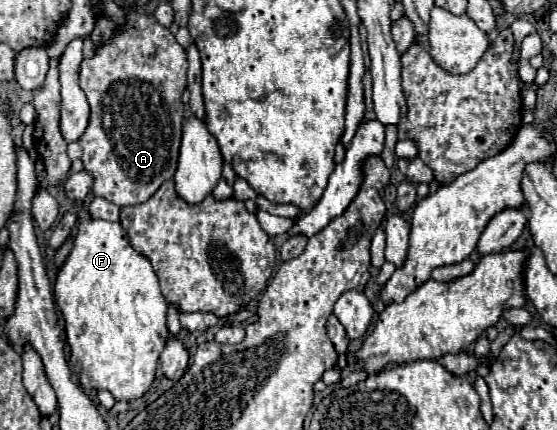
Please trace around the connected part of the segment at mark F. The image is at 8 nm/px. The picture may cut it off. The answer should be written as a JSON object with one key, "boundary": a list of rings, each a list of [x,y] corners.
{"boundary":[[[90,219],[90,221],[84,221],[80,223],[80,229],[78,229],[78,235],[74,239],[74,247],[66,259],[66,263],[62,265],[62,269],[58,271],[58,277],[56,277],[56,285],[54,285],[54,297],[56,297],[56,305],[64,317],[64,329],[66,329],[66,341],[68,341],[68,347],[70,347],[70,363],[76,371],[76,379],[78,383],[84,387],[84,389],[96,389],[96,391],[110,391],[114,395],[116,401],[134,401],[138,397],[142,397],[152,381],[154,381],[154,375],[156,375],[156,367],[158,367],[158,357],[162,353],[162,347],[166,345],[166,337],[168,337],[168,327],[166,327],[166,299],[162,297],[160,293],[160,285],[158,285],[158,277],[150,265],[150,261],[144,257],[144,255],[138,255],[128,239],[126,239],[126,233],[124,229],[120,227],[120,223],[110,223],[110,221],[100,221],[100,219]]]}

